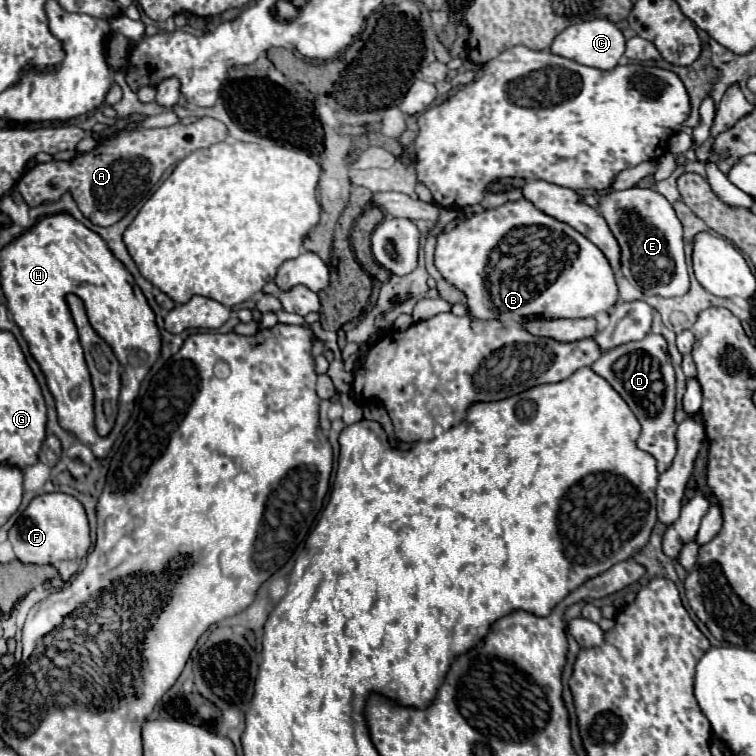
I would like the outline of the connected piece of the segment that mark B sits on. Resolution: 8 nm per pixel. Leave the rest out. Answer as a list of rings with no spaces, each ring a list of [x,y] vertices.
[[[524,197],[472,213],[452,231],[440,233],[436,237],[434,265],[452,287],[464,293],[464,305],[474,327],[490,319],[502,321],[504,325],[524,323],[532,317],[584,319],[612,309],[618,301],[616,279],[604,253],[574,227],[546,215]]]

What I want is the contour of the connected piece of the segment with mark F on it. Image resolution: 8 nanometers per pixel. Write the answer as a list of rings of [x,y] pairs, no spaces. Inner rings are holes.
[[[44,493],[30,501],[20,519],[8,531],[14,553],[22,563],[56,563],[64,559],[82,559],[90,547],[90,527],[82,503],[66,493]]]

